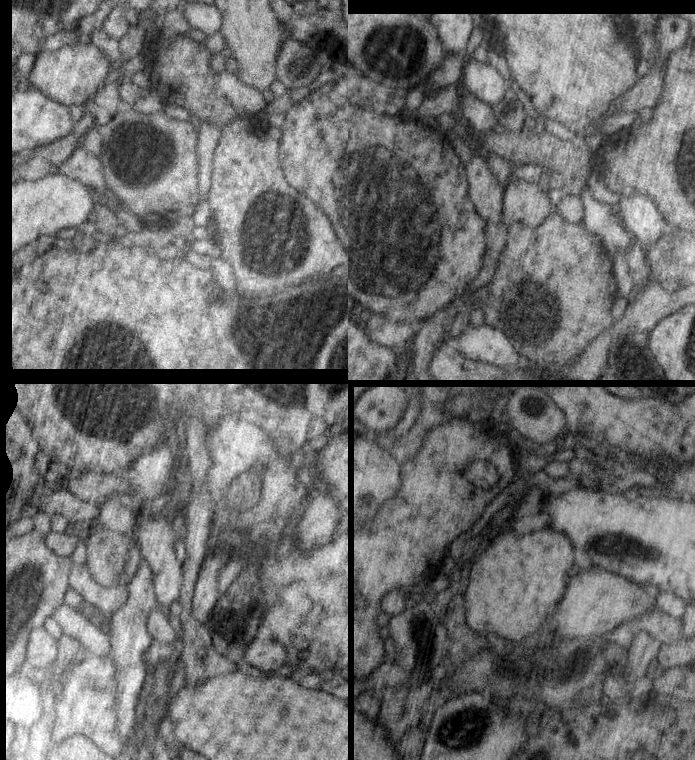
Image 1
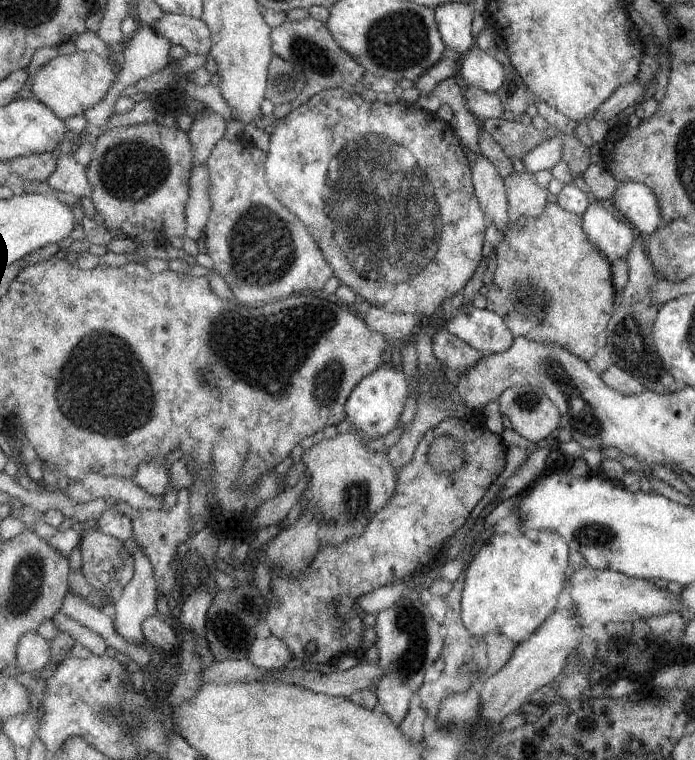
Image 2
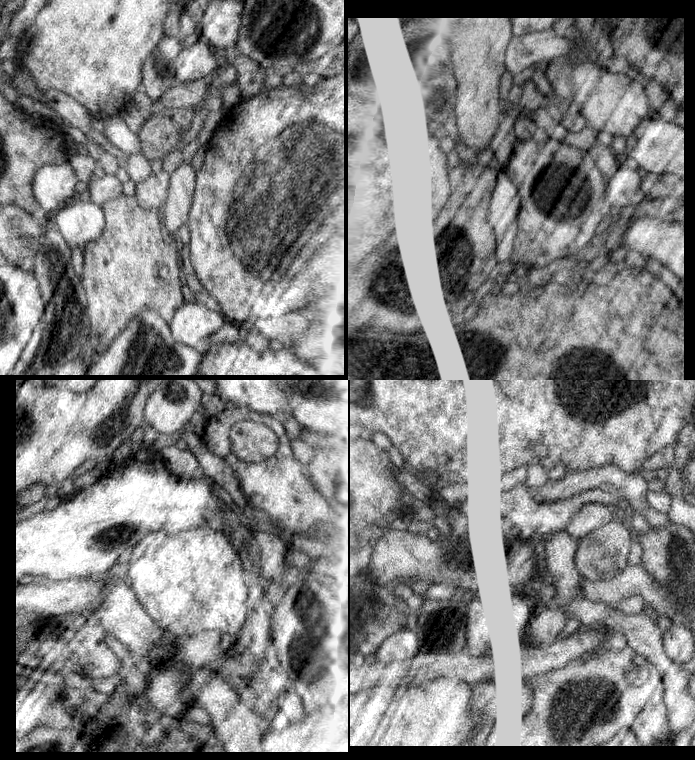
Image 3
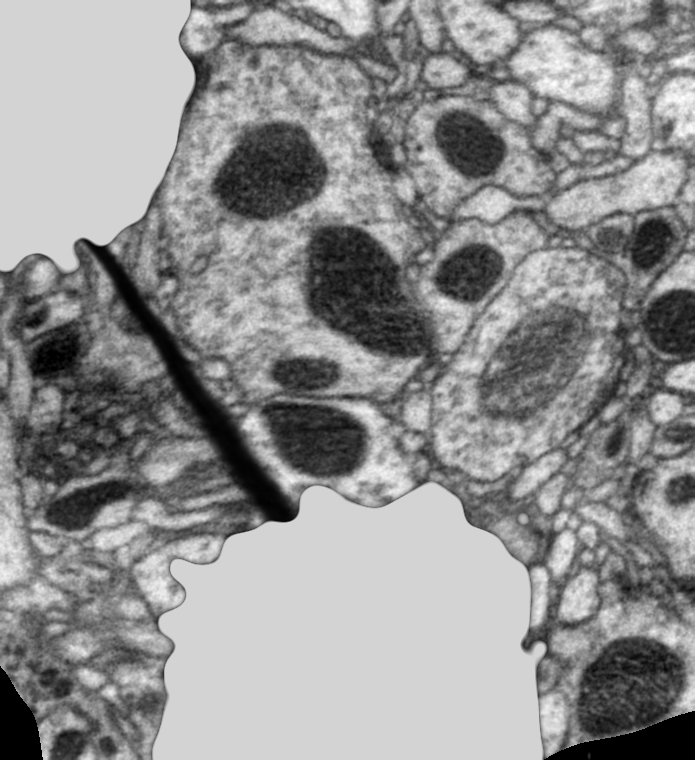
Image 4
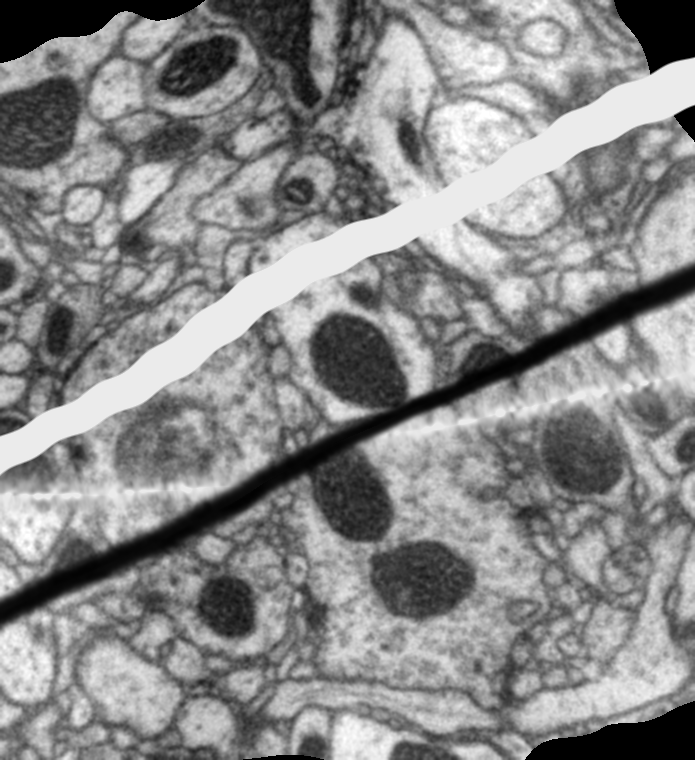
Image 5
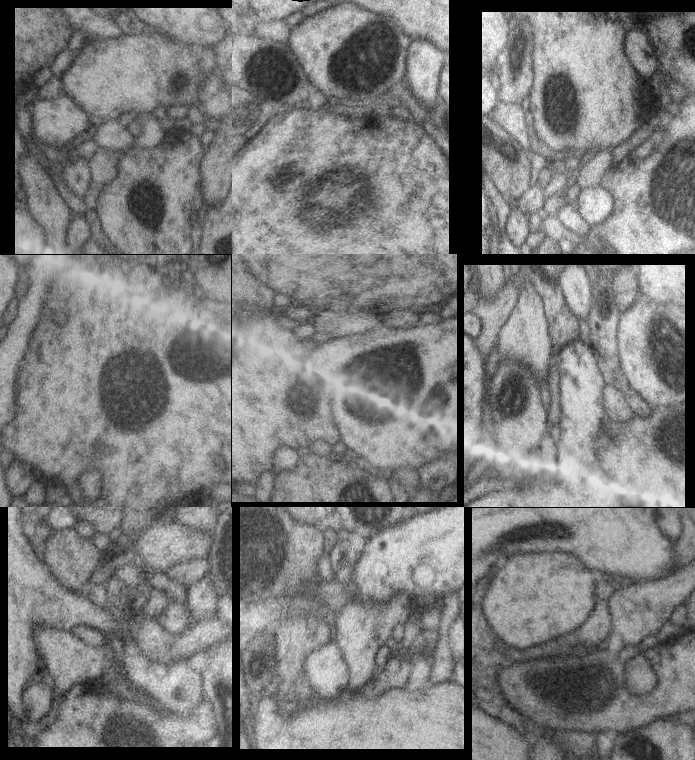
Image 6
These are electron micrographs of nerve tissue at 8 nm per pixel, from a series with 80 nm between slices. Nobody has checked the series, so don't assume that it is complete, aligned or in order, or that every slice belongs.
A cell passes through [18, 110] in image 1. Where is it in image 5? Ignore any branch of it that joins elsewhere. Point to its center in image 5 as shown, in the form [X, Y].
[205, 721]

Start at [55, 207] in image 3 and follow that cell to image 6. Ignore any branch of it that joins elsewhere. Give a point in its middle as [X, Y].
[595, 205]

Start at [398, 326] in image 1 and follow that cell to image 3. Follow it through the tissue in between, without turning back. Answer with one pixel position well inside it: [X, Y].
[283, 328]

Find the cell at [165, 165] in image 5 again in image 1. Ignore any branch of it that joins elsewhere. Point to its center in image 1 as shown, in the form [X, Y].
[598, 219]

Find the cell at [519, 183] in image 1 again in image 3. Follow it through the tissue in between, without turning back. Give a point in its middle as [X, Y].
[152, 196]

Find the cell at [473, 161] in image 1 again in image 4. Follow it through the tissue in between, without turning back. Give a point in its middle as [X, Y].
[530, 479]

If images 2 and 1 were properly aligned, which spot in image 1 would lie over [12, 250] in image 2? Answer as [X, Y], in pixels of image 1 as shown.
[24, 239]

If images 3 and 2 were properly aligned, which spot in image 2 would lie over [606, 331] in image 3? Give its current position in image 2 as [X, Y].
[87, 318]

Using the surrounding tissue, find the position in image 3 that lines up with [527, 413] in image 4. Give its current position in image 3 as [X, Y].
[236, 219]

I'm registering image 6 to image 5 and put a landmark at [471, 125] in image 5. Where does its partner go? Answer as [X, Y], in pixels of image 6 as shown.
[570, 592]

